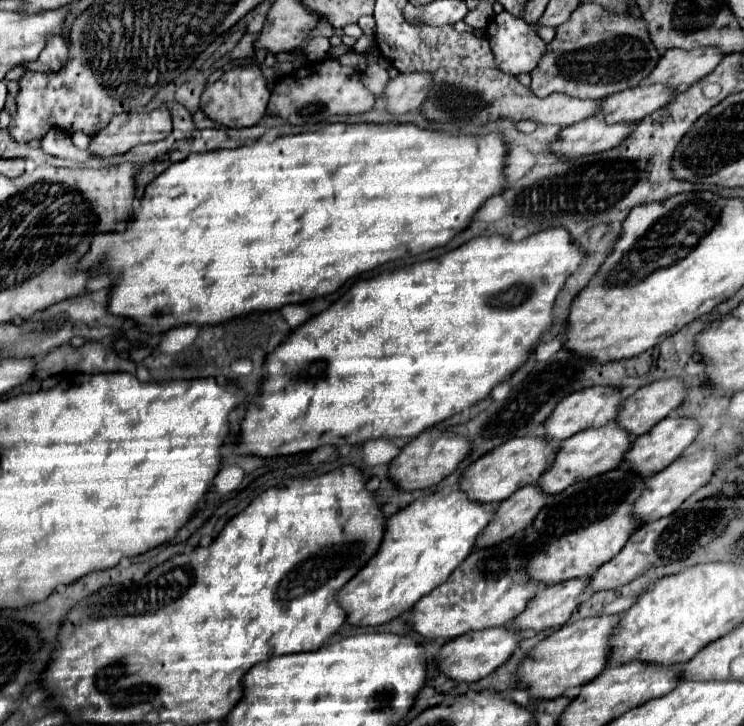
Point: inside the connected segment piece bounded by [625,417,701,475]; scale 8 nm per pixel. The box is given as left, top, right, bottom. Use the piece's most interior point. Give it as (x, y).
(659, 447)

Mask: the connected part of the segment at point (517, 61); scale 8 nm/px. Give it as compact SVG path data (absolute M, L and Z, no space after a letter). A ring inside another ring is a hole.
M507 11L493 17L487 27L487 39L495 53L497 67L511 75L531 73L547 51L545 41L531 25Z

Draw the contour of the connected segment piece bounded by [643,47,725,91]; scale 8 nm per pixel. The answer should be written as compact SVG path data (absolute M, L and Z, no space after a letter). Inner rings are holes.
M699 47L691 51L669 49L657 63L655 71L647 79L643 79L643 85L665 83L683 91L705 75L709 75L721 63L723 57L725 53L715 47Z

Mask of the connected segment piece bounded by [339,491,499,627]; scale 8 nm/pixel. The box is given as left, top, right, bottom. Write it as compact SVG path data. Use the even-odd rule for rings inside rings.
M451 491L447 495L427 493L427 495L419 497L417 501L413 501L411 505L407 505L405 509L391 515L387 521L387 527L385 527L383 545L381 545L379 553L375 555L375 559L369 561L367 569L363 569L363 573L353 577L353 581L349 581L347 587L343 587L339 591L339 603L347 611L349 623L361 625L361 627L387 623L387 621L399 617L401 613L409 611L421 597L431 593L435 587L443 585L443 581L447 581L447 577L471 555L471 551L475 549L477 537L483 533L483 529L487 527L491 517L495 517L497 505L499 503L487 505L487 503L471 501L467 497L467 493L463 493L463 491Z

